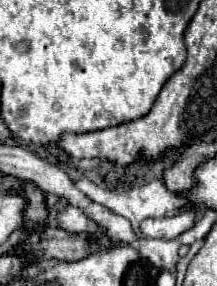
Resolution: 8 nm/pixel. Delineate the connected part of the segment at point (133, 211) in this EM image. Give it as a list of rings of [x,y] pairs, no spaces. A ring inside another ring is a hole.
[[[80,178],[80,180],[76,182],[76,186],[78,186],[86,196],[90,196],[94,202],[98,202],[98,204],[110,208],[112,212],[116,212],[116,214],[120,214],[120,216],[124,216],[124,218],[128,218],[128,220],[132,222],[132,228],[138,236],[142,236],[140,232],[140,222],[142,222],[144,218],[176,216],[176,214],[182,212],[184,208],[186,208],[186,210],[192,208],[192,202],[190,202],[186,196],[180,196],[180,194],[170,192],[162,180],[148,182],[148,184],[140,186],[140,188],[132,188],[132,190],[128,190],[128,192],[124,192],[124,190],[120,190],[120,192],[118,192],[118,190],[116,190],[116,192],[108,192],[106,188],[96,186],[96,184],[94,184],[92,180],[88,180],[88,178]]]

